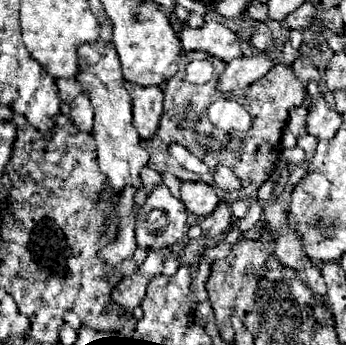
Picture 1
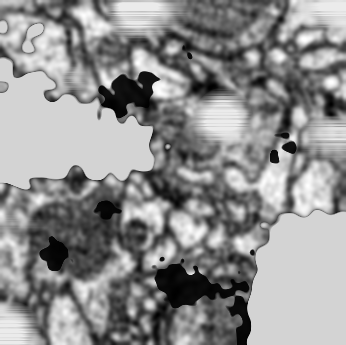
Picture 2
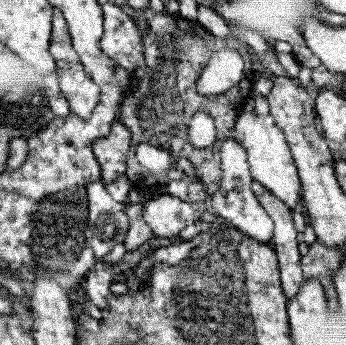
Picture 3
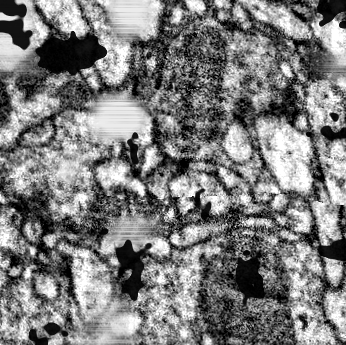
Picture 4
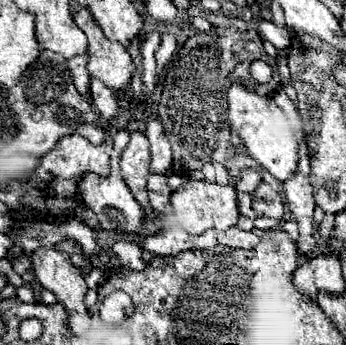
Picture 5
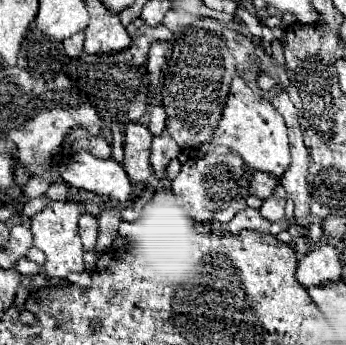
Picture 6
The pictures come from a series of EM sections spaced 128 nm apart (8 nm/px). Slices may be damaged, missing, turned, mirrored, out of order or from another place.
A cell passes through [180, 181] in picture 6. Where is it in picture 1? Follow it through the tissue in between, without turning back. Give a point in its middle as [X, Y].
[200, 198]

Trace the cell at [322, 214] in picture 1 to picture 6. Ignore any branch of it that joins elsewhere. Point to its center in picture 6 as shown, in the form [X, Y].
[250, 125]

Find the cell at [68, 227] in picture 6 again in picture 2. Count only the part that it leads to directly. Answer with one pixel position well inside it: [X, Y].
[70, 334]

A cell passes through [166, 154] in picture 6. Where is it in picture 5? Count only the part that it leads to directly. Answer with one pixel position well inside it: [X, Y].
[158, 183]

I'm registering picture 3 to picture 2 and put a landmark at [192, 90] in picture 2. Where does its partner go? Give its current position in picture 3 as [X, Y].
[167, 38]

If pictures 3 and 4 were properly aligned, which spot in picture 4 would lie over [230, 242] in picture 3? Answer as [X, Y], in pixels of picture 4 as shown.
[278, 255]

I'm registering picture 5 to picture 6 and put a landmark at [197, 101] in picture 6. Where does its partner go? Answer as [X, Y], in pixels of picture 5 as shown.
[199, 113]

